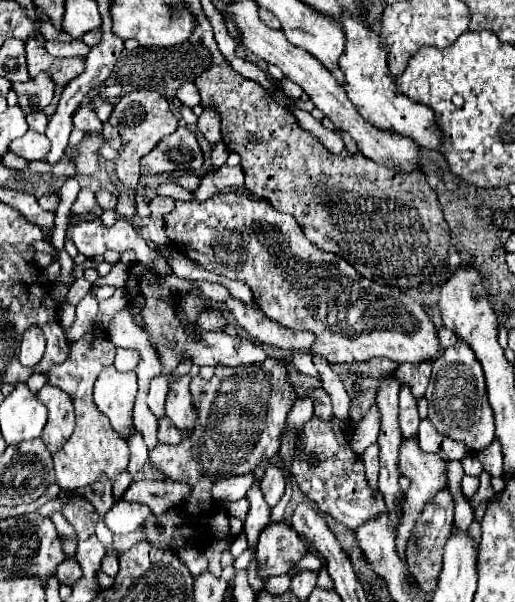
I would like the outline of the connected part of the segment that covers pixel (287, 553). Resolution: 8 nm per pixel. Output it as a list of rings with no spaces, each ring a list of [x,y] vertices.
[[[272,523],[262,529],[258,541],[258,561],[268,569],[270,575],[290,573],[304,557],[310,553],[310,545],[284,523]]]

